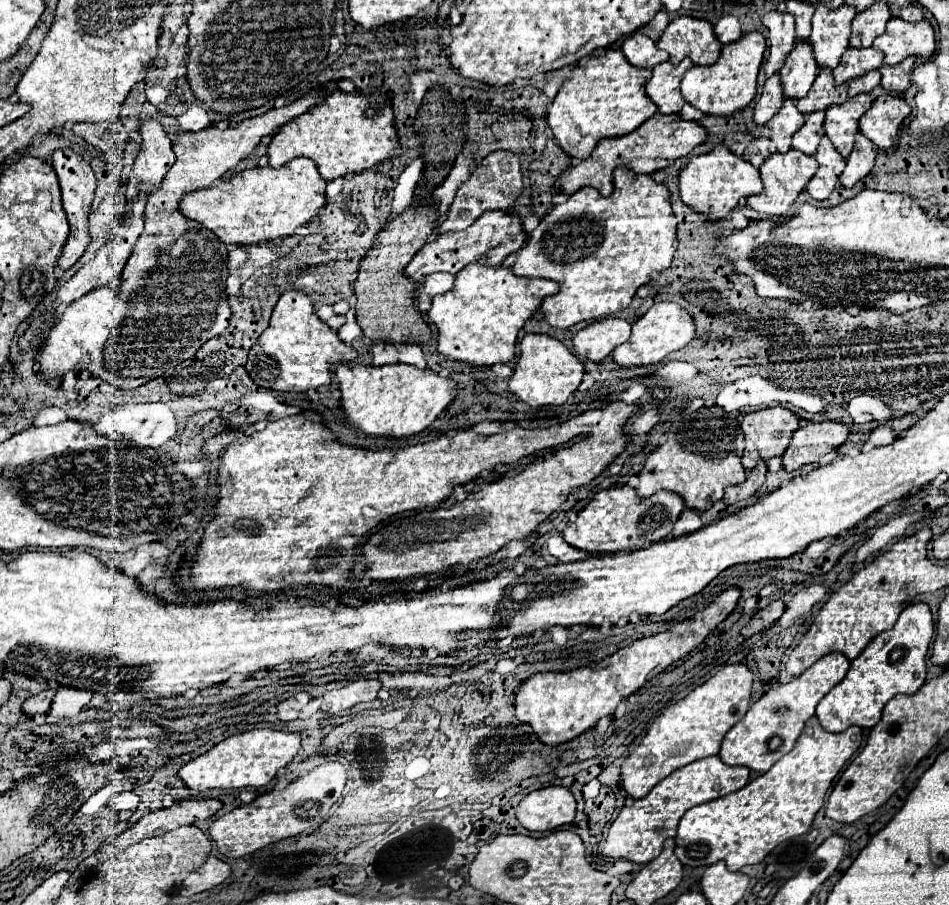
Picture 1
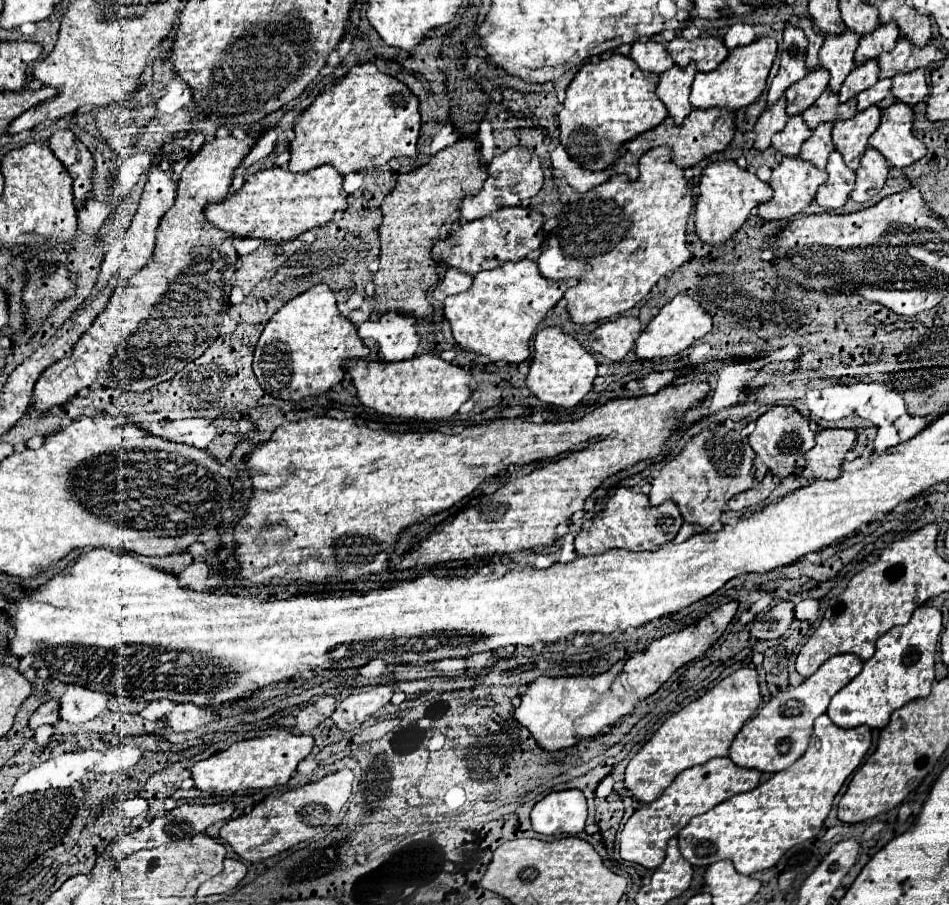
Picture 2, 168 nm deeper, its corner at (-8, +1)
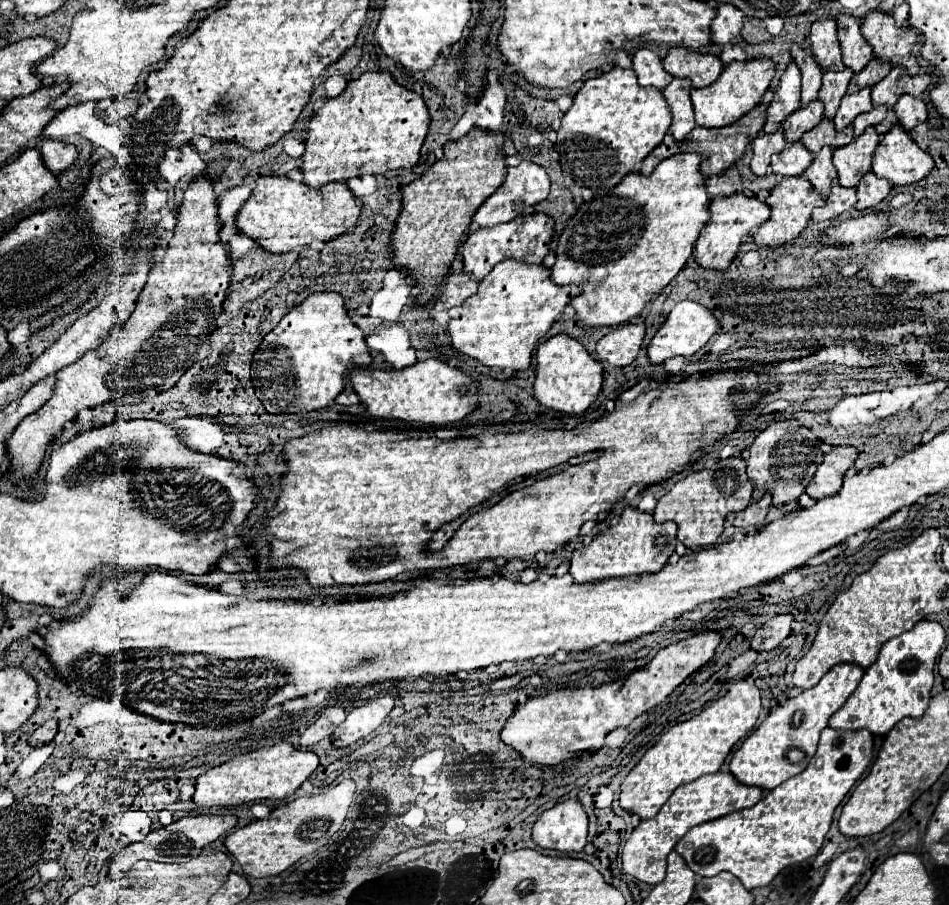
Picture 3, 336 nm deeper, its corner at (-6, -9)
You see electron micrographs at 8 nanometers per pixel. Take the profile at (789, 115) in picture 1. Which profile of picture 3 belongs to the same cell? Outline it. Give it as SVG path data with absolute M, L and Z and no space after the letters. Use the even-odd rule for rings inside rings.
M787 144L785 152L771 158L771 172L781 176L801 176L813 162L813 156L803 144Z

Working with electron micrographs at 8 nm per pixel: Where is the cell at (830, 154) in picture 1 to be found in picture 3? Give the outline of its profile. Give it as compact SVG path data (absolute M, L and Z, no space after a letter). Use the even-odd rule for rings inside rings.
M835 180L835 184L831 186L831 194L829 194L825 206L813 210L813 222L825 222L825 220L837 218L839 214L851 210L855 206L855 202L857 202L855 188L843 188Z

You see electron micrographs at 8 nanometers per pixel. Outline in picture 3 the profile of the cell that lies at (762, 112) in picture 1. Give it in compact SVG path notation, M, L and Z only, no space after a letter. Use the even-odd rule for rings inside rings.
M775 132L771 136L761 134L753 140L753 160L751 160L751 170L755 176L765 176L769 172L769 162L773 154L783 152L785 148L785 138L783 132Z

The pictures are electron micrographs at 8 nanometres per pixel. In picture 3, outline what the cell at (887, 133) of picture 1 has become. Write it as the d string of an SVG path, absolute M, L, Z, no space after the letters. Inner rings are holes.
M899 124L883 136L873 160L875 176L887 178L895 186L915 184L929 176L933 168L933 158L921 150Z

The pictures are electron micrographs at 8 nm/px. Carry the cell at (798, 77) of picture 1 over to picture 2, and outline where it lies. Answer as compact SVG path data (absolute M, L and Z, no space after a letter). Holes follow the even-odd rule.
M817 66L815 70L807 72L805 78L789 86L789 90L785 92L787 114L789 116L803 114L803 110L807 110L807 106L811 106L819 98L819 94L827 88L827 84L829 84L829 74L823 66Z

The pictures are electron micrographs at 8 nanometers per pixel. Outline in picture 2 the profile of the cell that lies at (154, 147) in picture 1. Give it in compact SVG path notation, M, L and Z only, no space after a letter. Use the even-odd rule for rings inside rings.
M153 164L151 166L151 172L149 172L149 180L143 188L143 196L141 196L141 202L139 202L139 210L129 226L127 232L121 234L119 238L119 244L113 244L109 256L107 256L107 262L103 262L101 266L101 272L99 272L99 278L97 278L97 284L93 288L93 296L105 286L107 280L113 278L113 274L119 274L121 276L121 282L125 282L127 278L131 278L141 266L145 266L145 262L151 258L153 254L153 246L155 246L155 230L159 226L159 220L161 216L173 206L173 200L175 200L175 186L177 182L173 180L173 164Z

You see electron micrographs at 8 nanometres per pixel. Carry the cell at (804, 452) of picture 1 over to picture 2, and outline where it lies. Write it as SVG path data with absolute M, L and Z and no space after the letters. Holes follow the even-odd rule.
M819 430L815 434L815 446L797 458L795 474L811 480L835 480L841 474L847 450L855 446L855 438L855 430Z

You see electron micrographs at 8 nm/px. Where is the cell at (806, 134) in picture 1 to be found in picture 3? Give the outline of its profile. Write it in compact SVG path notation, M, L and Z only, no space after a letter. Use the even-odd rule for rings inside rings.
M823 148L823 152L819 152L819 156L815 156L811 168L807 168L807 172L803 174L813 184L813 188L819 192L821 198L829 196L831 182L833 182L833 178L837 178L837 170L835 170L831 158L833 158L833 150Z

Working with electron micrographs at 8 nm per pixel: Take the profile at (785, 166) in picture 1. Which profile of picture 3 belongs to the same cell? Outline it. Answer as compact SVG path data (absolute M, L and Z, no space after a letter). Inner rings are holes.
M799 176L799 178L783 178L783 182L777 184L775 190L771 190L765 204L771 208L771 218L759 226L753 240L757 246L775 248L775 246L783 246L783 244L795 240L807 228L811 210L815 206L823 206L825 202L819 198L815 188L811 188L811 184L803 176Z

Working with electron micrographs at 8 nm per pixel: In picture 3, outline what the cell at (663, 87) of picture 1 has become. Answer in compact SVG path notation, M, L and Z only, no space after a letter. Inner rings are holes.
M673 78L673 82L663 90L663 96L673 112L673 122L669 130L675 140L683 140L695 128L693 104L689 94L691 94L691 80L687 78Z

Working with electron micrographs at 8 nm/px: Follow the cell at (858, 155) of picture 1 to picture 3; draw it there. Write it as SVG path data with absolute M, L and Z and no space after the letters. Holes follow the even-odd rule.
M869 172L867 176L863 176L863 180L857 186L857 210L871 210L875 208L881 200L885 200L889 196L891 184L883 178L877 178L873 172Z

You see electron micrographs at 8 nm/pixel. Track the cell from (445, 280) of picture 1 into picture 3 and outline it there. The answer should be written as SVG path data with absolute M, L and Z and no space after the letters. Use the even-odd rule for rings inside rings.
M451 272L441 288L441 294L437 296L433 312L443 312L453 306L461 306L469 296L477 294L477 286L479 286L479 282L475 278L471 278L471 274L467 274L467 272L453 274Z

